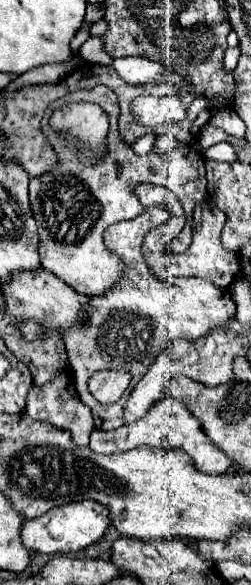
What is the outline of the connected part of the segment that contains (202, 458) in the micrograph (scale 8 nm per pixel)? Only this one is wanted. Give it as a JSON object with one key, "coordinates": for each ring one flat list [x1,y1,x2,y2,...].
{"coordinates":[[168,396,164,398,164,402,158,402,152,412,148,412,140,422,134,422,132,426,122,426,116,430,94,430,90,436,90,450,98,452,98,454,116,454,116,452,126,452,126,450,134,450,138,446,154,446,154,448,180,448,186,454,190,454,198,466,198,470,204,470,206,474,224,474,228,472,234,462,232,458,228,458,222,450,218,450,218,446,212,446,210,438,204,434,200,422,188,412,188,408]]}

